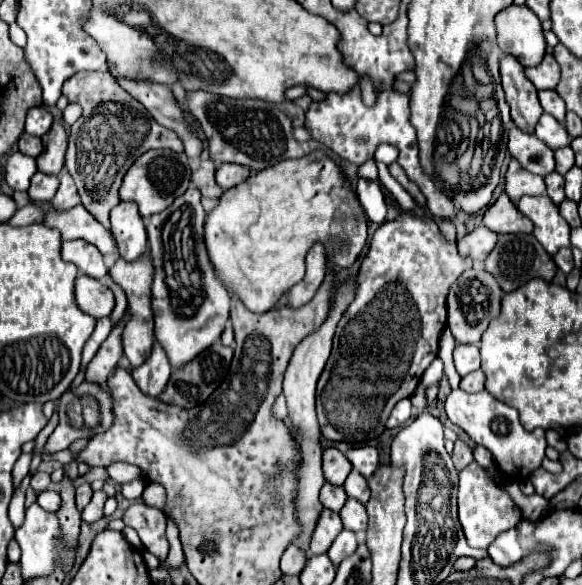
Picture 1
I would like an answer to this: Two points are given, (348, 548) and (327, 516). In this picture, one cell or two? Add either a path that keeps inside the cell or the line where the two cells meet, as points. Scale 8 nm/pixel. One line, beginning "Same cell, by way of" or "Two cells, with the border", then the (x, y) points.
Two cells, with the border (327, 554), (329, 547), (331, 547), (331, 545), (335, 542), (337, 535), (339, 535), (339, 533), (341, 533), (341, 531), (344, 530)

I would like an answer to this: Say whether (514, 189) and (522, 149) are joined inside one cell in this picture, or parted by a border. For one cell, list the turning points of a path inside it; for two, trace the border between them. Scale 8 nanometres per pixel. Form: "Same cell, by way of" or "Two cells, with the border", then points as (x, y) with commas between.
Two cells, with the border (513, 158), (519, 161), (520, 166), (523, 167), (523, 169), (526, 169), (527, 171), (530, 171), (535, 175), (540, 175), (544, 178)

